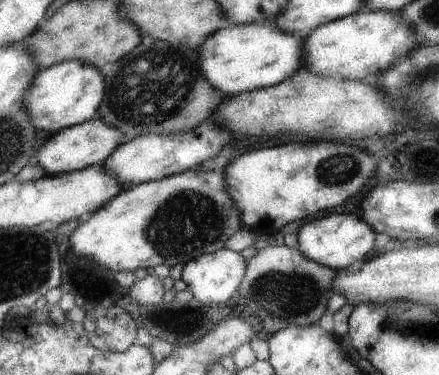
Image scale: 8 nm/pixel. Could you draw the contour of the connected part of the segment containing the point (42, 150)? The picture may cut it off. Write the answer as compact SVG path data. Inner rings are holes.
M97 116L79 125L46 136L44 145L37 150L38 164L46 175L71 173L87 166L101 164L122 144L123 134L118 129L108 126Z

